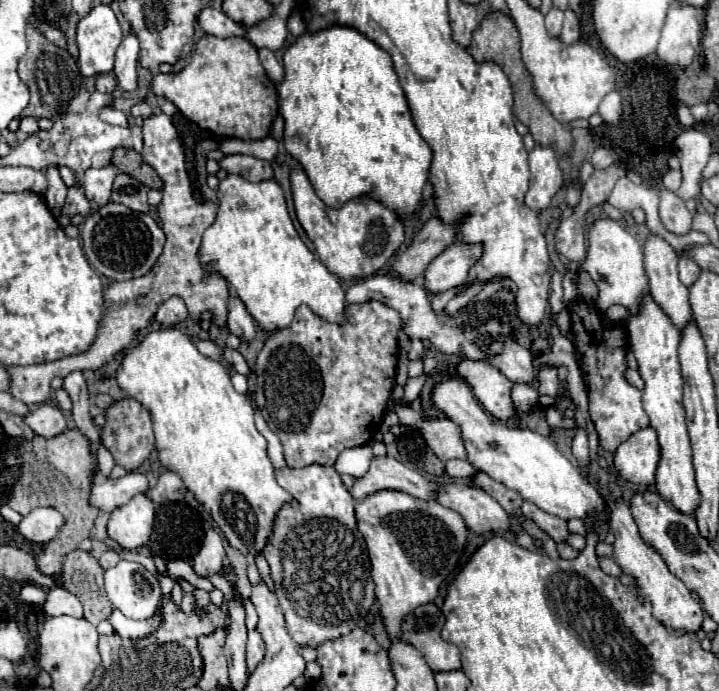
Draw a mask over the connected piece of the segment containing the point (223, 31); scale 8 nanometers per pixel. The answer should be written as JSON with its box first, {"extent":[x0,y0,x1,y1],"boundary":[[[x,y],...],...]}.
{"extent":[198,7,246,39],"boundary":[[[206,7],[200,11],[198,15],[198,23],[202,27],[204,33],[226,39],[226,37],[244,37],[246,35],[246,27],[232,21],[228,15],[224,15],[222,11],[214,9],[214,7]]]}

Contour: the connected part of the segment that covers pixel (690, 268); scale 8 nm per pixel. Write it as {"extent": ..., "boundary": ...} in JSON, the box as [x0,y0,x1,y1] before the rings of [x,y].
{"extent":[678,255,700,287],"boundary":[[[680,255],[678,271],[680,271],[680,281],[682,281],[686,287],[690,287],[690,285],[696,281],[696,277],[700,275],[698,263],[696,263],[692,257],[688,257],[688,255]]]}

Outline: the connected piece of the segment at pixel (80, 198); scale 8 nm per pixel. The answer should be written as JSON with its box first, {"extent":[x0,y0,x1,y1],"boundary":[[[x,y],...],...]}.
{"extent":[62,185,90,215],"boundary":[[[72,185],[68,189],[68,197],[66,197],[66,203],[62,207],[62,211],[66,215],[74,215],[74,213],[80,213],[80,215],[86,215],[90,211],[90,201],[86,199],[84,191],[78,187],[78,185]]]}

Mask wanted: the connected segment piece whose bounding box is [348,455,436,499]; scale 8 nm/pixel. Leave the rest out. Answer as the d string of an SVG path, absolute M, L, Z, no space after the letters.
M386 455L386 457L372 457L368 473L354 479L348 491L354 499L364 499L370 493L382 489L404 491L418 499L434 499L434 487L436 487L434 481L426 479L418 471Z

